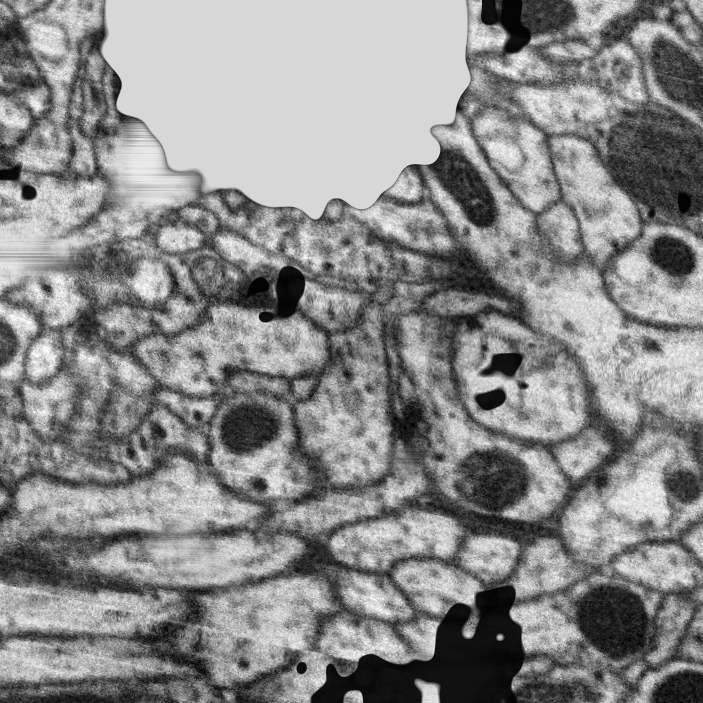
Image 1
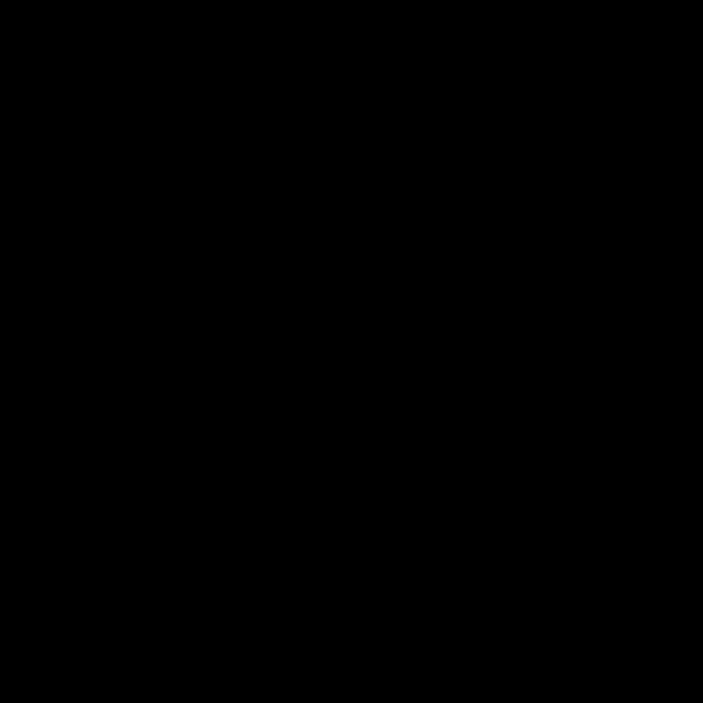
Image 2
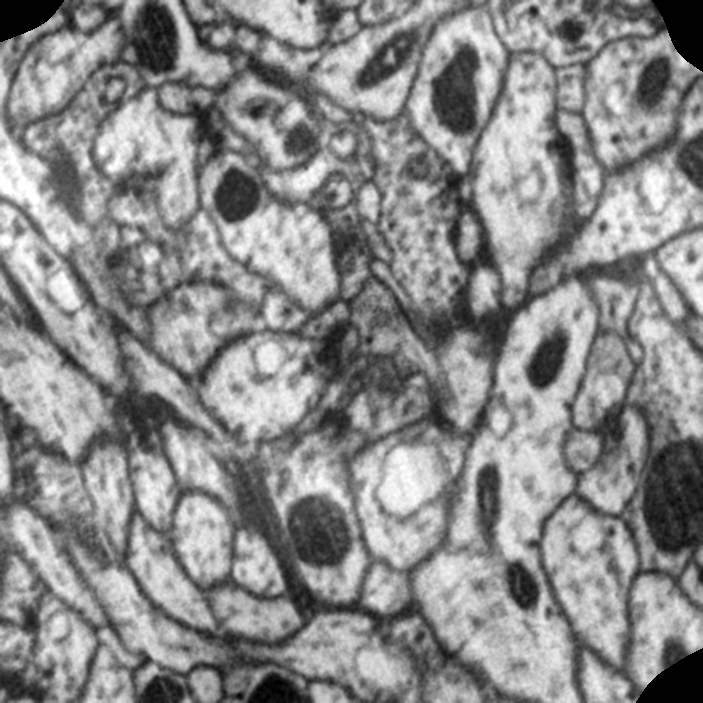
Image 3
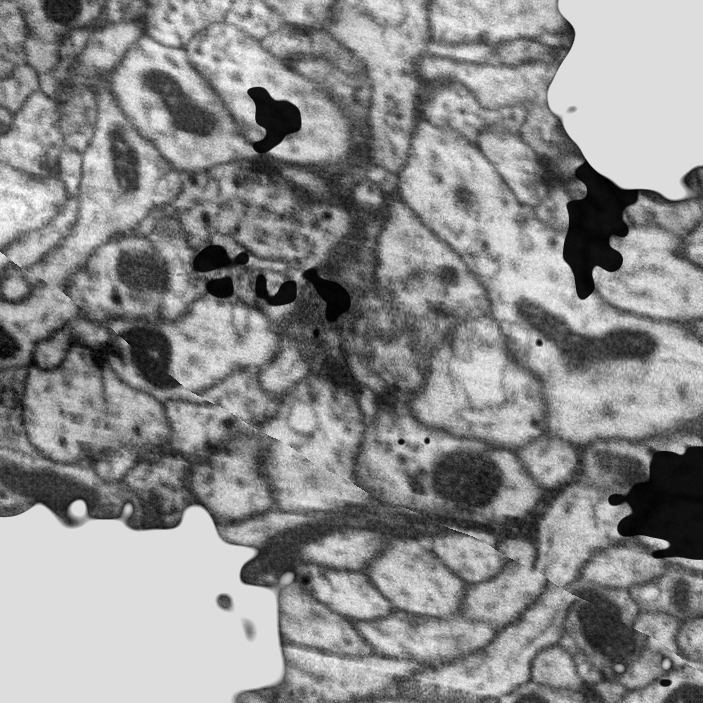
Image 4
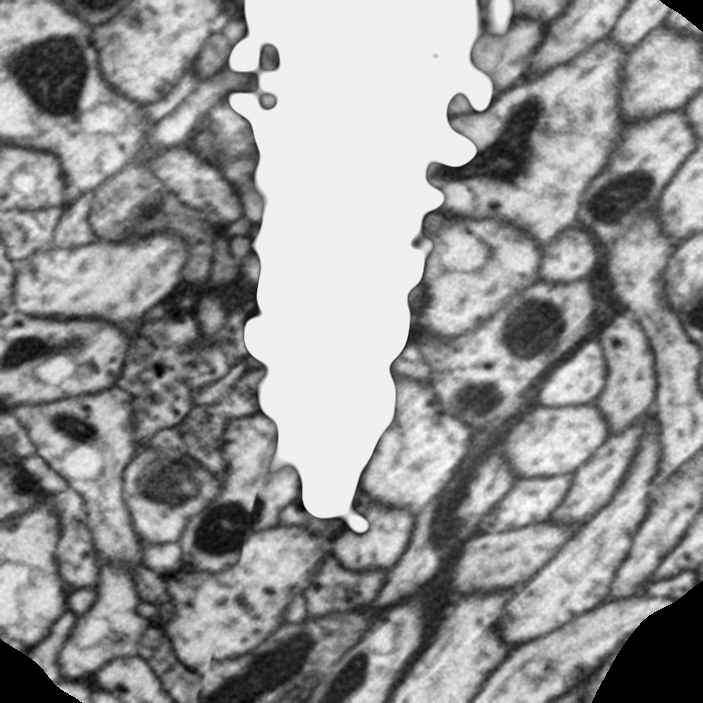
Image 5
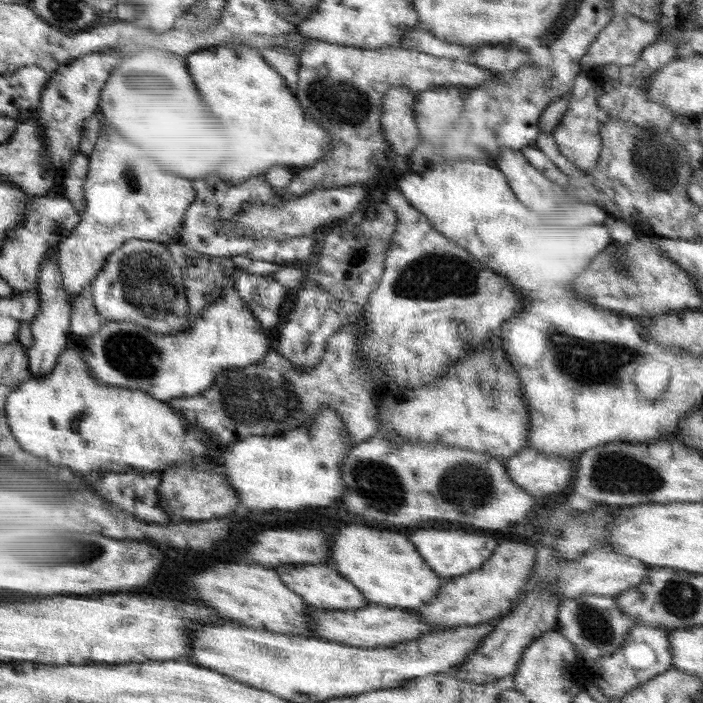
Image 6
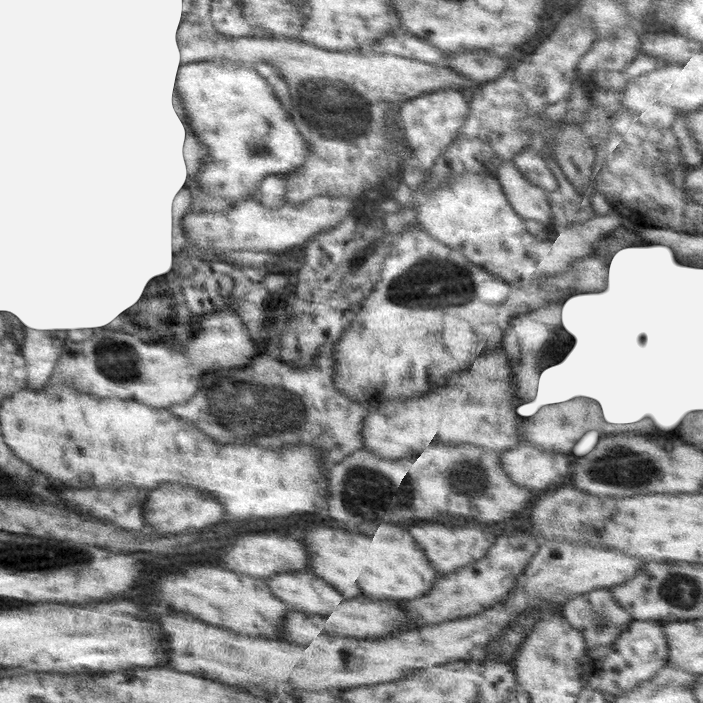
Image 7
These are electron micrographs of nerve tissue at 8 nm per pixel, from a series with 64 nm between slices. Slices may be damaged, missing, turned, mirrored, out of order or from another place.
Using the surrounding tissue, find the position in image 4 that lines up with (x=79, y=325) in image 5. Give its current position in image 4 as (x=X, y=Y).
(x=208, y=111)

